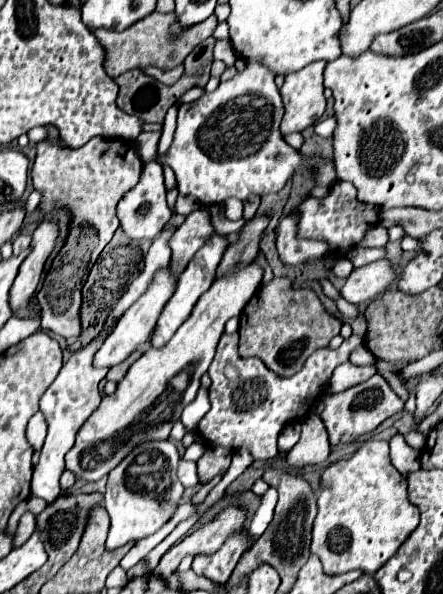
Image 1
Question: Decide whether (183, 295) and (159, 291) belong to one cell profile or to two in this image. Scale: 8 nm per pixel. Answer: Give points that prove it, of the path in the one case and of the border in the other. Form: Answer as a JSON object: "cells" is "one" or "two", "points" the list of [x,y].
{"cells":"two","points":[[149,341],[166,302],[170,300],[173,291],[176,289],[176,278]]}

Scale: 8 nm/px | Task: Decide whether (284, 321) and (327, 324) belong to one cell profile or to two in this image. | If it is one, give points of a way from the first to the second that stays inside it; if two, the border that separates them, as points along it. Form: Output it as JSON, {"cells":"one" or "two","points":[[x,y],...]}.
{"cells":"one","points":[[325,322]]}

